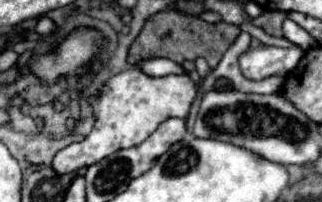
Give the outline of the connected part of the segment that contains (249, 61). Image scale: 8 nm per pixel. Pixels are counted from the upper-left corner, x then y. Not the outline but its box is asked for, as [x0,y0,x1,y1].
[239,46,303,80]

